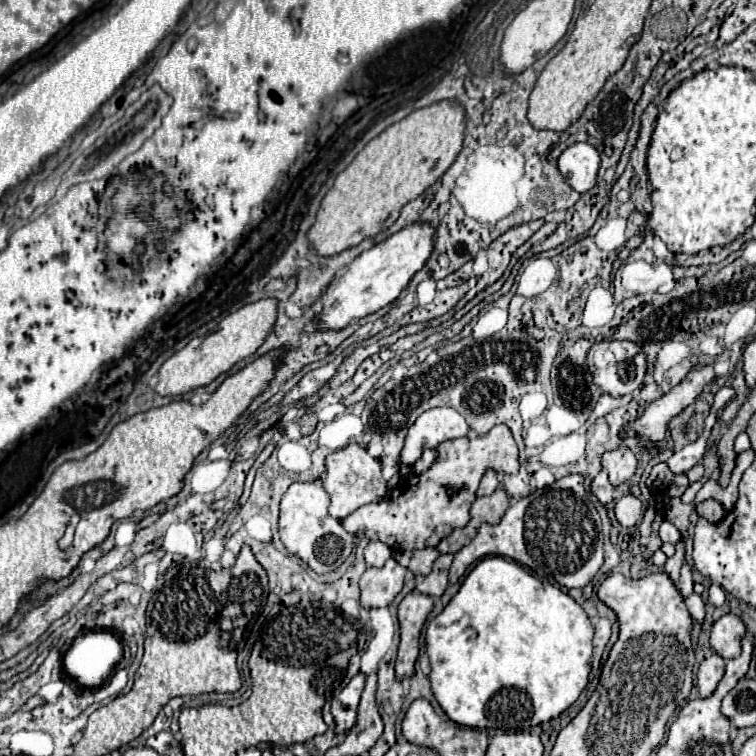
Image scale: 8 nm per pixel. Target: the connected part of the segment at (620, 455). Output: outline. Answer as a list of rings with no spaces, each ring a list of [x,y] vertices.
[[[617,448],[613,452],[603,454],[601,466],[609,474],[609,482],[613,486],[619,486],[625,480],[633,478],[635,468],[637,468],[637,458],[629,448]]]

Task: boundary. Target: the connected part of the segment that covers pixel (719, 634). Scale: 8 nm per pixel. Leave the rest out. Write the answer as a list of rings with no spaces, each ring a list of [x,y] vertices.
[[[725,614],[711,628],[711,648],[725,660],[737,658],[741,654],[743,636],[745,636],[743,622],[733,614]]]

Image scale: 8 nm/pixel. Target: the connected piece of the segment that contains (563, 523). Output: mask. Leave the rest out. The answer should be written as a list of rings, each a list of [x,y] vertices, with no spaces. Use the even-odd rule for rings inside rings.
[[[579,474],[565,476],[555,482],[555,494],[551,488],[537,490],[509,506],[497,526],[481,524],[471,544],[455,554],[449,582],[455,584],[473,562],[485,556],[513,558],[515,562],[529,566],[537,576],[557,580],[567,588],[585,588],[591,584],[603,566],[603,534],[601,518],[595,510],[595,498],[583,486],[583,478]],[[525,522],[529,522],[529,550],[525,540]]]

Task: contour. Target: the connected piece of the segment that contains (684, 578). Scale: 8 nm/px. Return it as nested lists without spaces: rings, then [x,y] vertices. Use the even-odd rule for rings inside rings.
[[[683,562],[681,578],[677,582],[677,588],[679,588],[679,592],[681,592],[683,598],[689,598],[693,594],[693,578],[691,578],[691,568],[687,566],[687,562]]]

